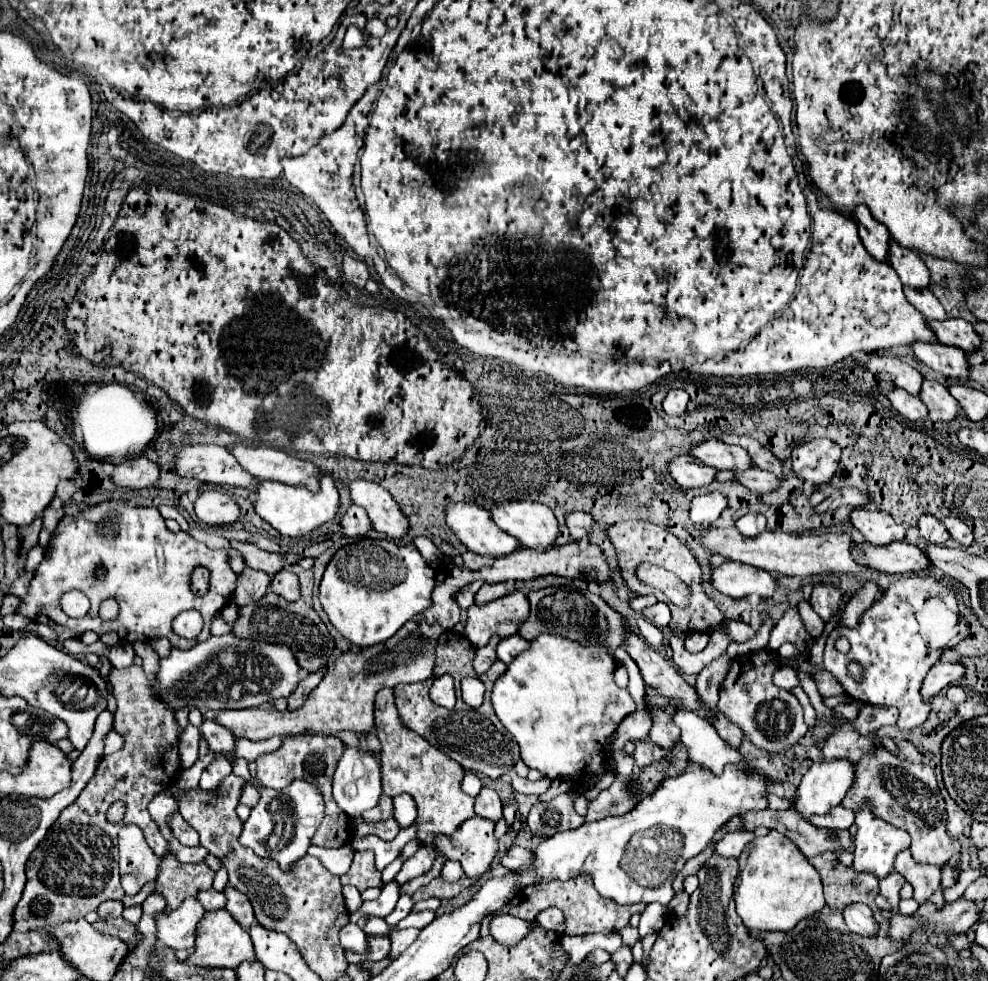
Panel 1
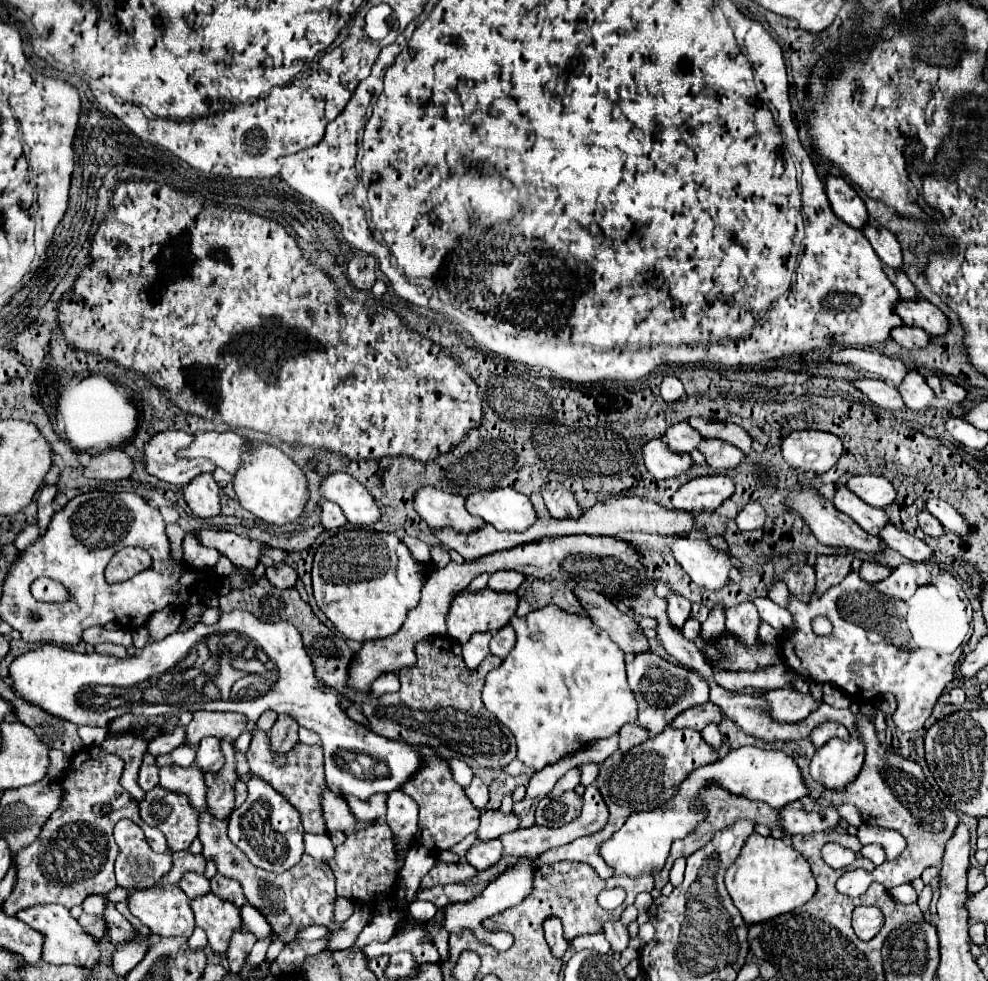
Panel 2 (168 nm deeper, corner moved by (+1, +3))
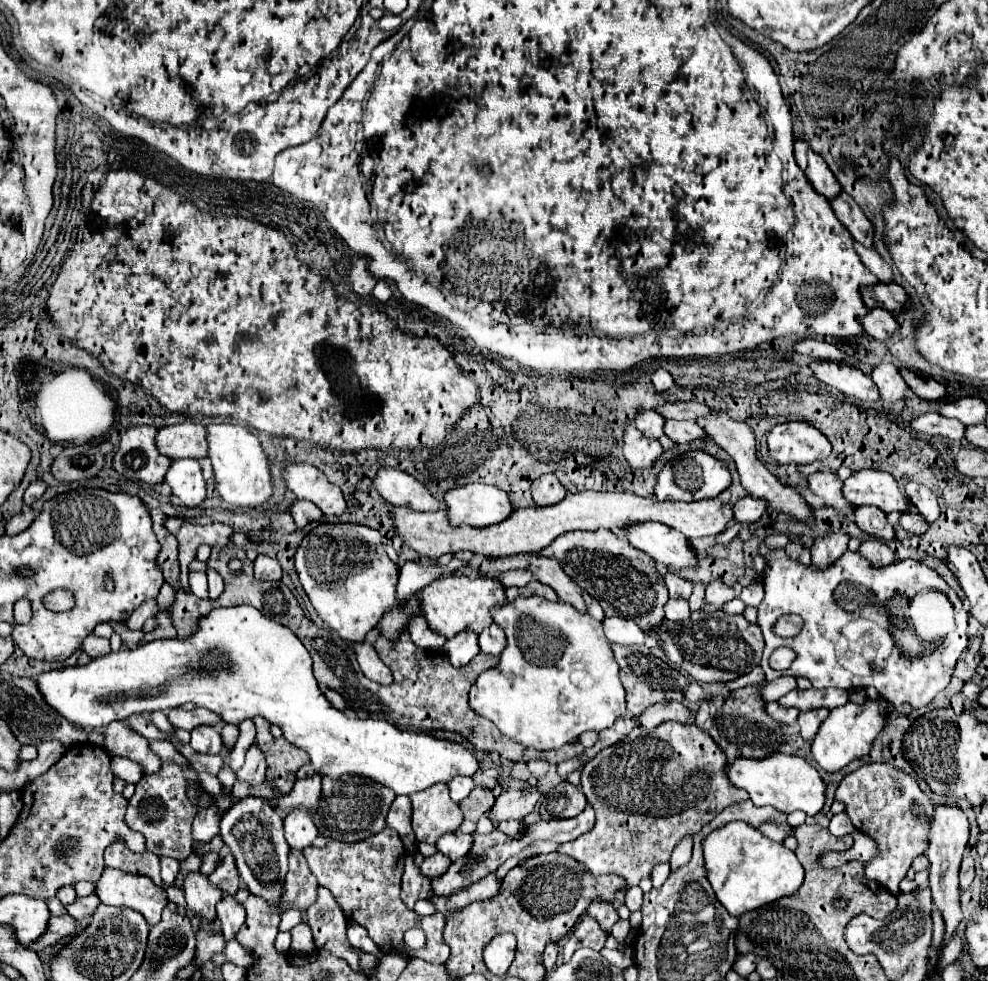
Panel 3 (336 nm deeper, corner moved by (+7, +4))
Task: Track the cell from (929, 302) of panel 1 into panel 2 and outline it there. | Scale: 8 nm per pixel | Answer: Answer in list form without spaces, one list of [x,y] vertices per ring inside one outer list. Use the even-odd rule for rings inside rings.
[[[883,266],[883,270],[885,270],[885,274],[889,276],[889,280],[897,286],[899,296],[901,296],[903,300],[913,300],[913,298],[919,296],[917,290],[915,290],[915,286],[909,282],[909,278],[907,278],[901,270],[897,270],[897,268],[887,268],[887,266]]]

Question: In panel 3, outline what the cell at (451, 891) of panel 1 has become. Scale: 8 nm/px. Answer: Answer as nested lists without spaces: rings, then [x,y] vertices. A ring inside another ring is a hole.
[[[437,853],[433,857],[427,857],[425,863],[421,865],[421,875],[425,875],[427,879],[435,879],[435,877],[441,877],[447,869],[449,869],[451,861],[445,859],[445,855]]]

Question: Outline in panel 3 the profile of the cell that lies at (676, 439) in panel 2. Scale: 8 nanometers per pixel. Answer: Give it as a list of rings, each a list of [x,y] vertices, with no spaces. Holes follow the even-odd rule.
[[[641,411],[641,413],[635,417],[633,425],[635,425],[645,437],[649,437],[649,439],[659,439],[659,437],[665,435],[665,431],[663,431],[663,427],[665,427],[665,417],[659,415],[657,411]]]

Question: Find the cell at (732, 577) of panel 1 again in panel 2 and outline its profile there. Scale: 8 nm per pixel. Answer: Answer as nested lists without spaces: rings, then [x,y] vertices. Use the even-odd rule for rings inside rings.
[[[681,538],[671,544],[671,554],[691,580],[703,588],[717,590],[729,580],[729,570],[733,568],[729,554],[705,540]]]

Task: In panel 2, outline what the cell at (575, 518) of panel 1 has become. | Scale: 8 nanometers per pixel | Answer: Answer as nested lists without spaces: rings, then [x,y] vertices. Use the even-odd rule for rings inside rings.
[[[547,482],[541,488],[545,506],[549,510],[549,514],[557,520],[563,520],[567,516],[579,516],[579,506],[573,498],[573,494],[561,484],[561,482]]]

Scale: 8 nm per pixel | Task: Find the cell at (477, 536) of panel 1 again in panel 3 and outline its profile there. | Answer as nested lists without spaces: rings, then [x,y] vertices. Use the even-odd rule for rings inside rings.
[[[379,469],[377,479],[373,481],[381,497],[385,497],[395,507],[407,507],[413,511],[439,511],[447,509],[447,503],[435,499],[431,491],[419,483],[415,477],[395,471],[395,469]]]

